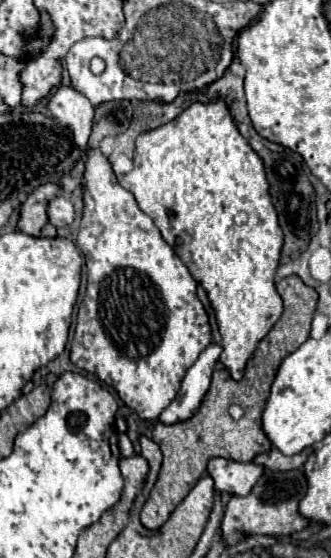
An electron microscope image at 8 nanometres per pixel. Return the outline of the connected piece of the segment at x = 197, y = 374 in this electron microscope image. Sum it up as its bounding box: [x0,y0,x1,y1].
[159,344,223,426]

